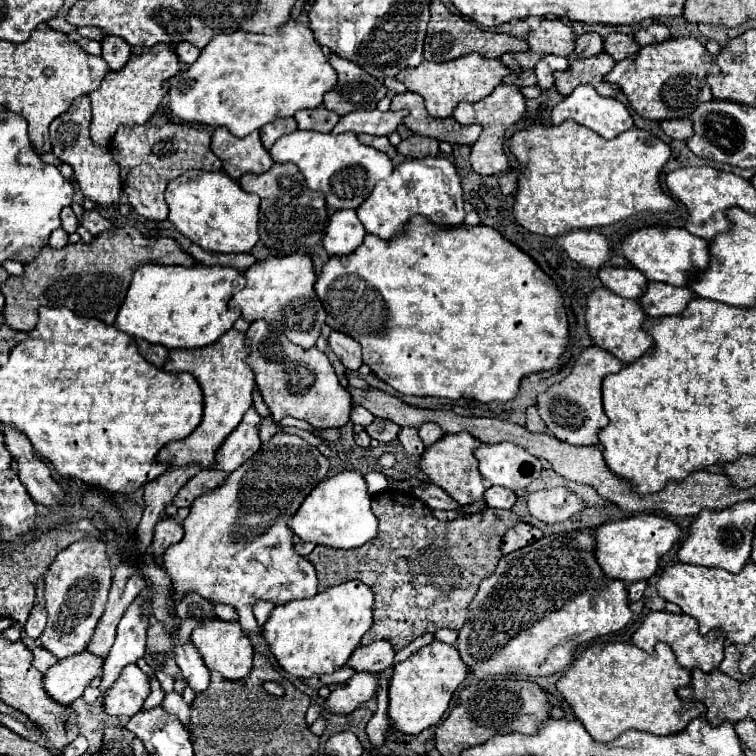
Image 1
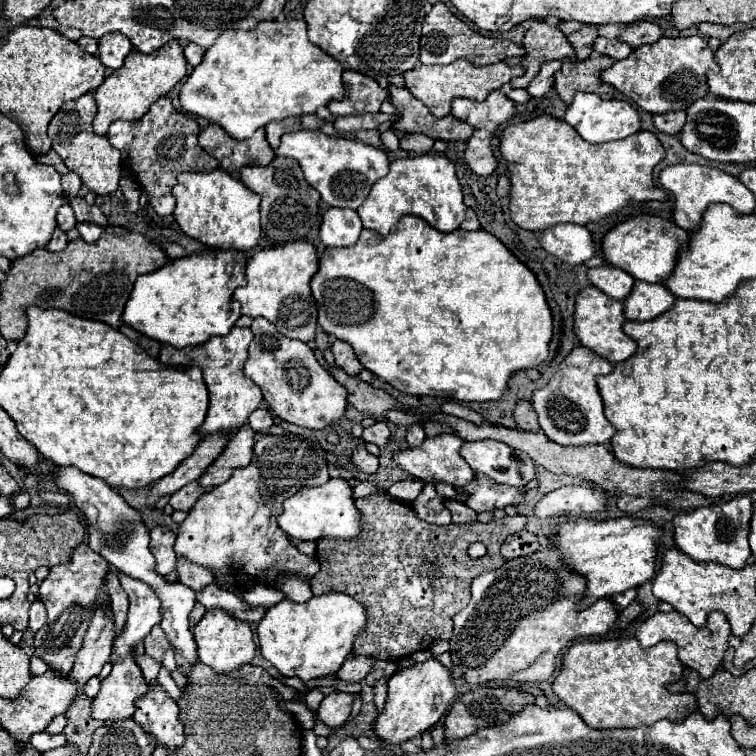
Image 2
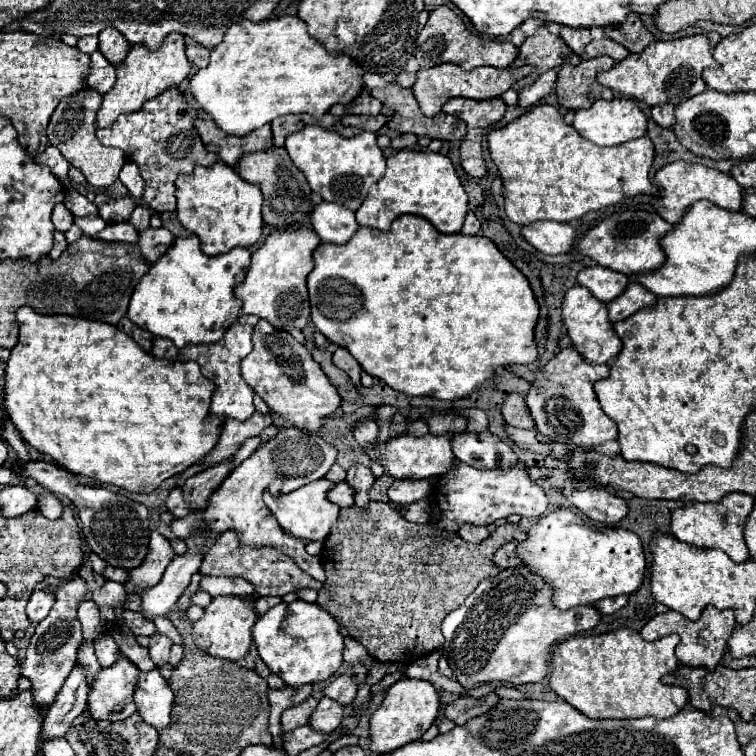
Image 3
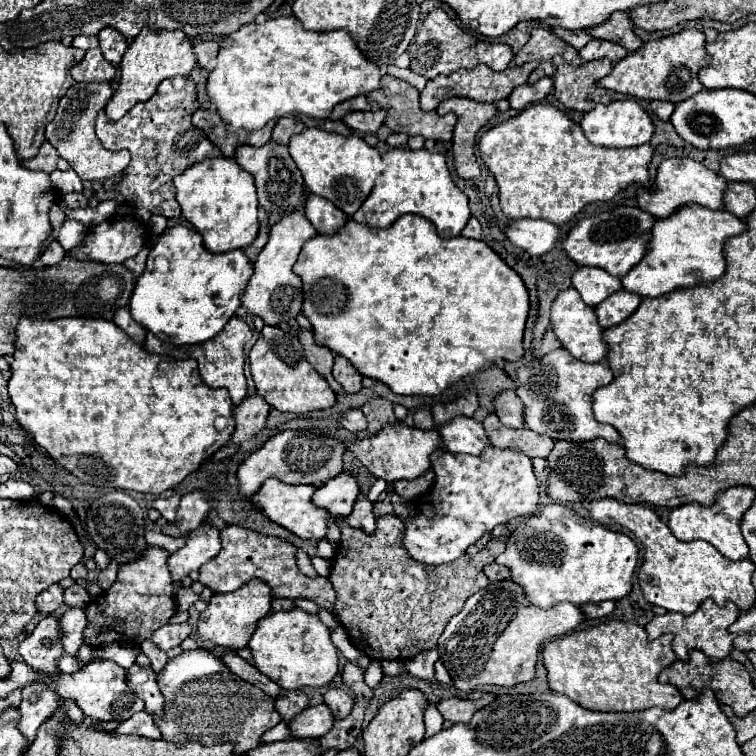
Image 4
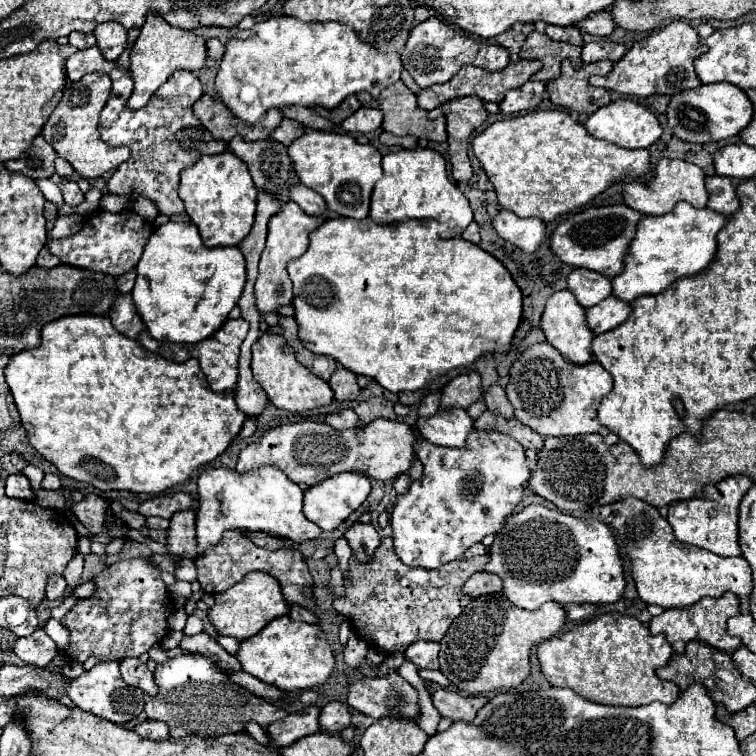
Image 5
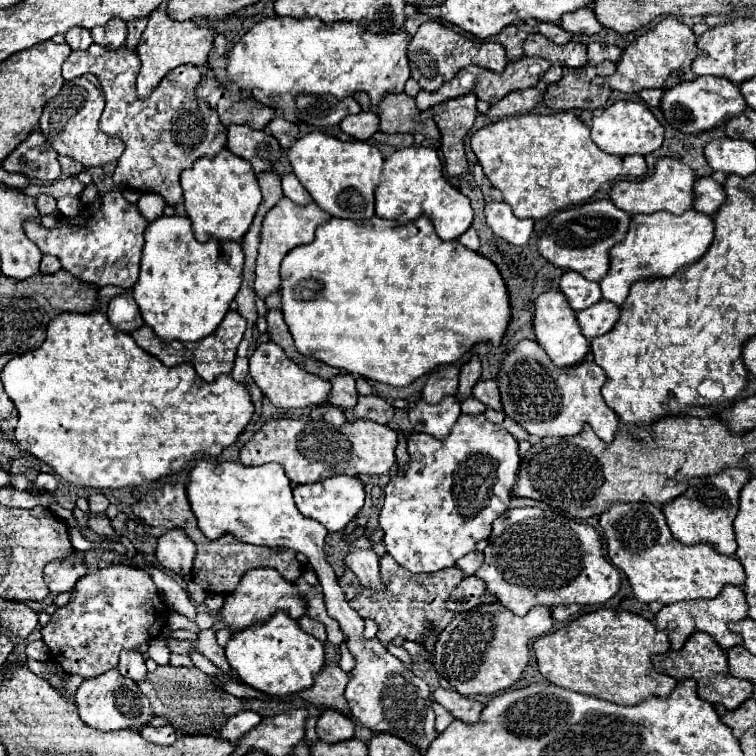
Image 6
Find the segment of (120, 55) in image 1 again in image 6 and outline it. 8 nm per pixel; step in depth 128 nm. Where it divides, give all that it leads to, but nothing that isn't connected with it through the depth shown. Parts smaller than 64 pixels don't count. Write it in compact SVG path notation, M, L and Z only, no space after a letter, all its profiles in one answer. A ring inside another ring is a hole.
M112 18L108 24L96 26L90 32L92 32L94 42L108 50L118 50L126 42L126 24L120 18Z

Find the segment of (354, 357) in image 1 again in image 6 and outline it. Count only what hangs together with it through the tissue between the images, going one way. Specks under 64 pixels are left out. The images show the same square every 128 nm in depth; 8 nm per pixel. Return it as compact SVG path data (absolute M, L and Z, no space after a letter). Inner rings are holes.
M336 374L330 378L332 392L330 392L330 404L340 406L340 408L352 408L358 402L358 392L356 392L356 382L352 374Z

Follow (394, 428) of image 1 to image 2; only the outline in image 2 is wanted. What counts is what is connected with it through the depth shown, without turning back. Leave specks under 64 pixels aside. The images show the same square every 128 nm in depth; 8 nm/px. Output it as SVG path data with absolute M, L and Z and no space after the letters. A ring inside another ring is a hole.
M378 420L376 424L364 428L364 434L362 434L362 440L364 442L374 442L378 446L384 446L390 438L390 428L386 424L386 420Z

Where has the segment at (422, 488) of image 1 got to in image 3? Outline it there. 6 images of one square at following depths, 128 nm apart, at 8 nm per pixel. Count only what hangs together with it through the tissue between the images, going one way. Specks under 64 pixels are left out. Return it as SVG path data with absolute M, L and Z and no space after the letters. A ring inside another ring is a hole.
M462 524L460 530L458 530L458 534L460 534L466 542L470 542L470 544L480 544L480 540L484 540L484 538L490 534L490 530L488 530L486 526Z

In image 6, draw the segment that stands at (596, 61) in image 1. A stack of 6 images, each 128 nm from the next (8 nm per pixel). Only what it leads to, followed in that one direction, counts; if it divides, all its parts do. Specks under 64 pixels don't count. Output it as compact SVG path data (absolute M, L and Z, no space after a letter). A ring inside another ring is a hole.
M600 62L596 66L586 64L582 68L564 68L564 76L556 84L548 84L544 102L552 110L596 110L604 108L610 96L610 88L594 86L592 78L598 74L612 74L614 62Z

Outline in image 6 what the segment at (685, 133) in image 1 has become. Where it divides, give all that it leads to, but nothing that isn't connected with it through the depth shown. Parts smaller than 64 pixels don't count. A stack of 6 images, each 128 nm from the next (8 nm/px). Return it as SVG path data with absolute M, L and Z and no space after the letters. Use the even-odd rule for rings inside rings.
M642 90L640 92L640 98L648 104L648 106L654 106L654 108L658 108L660 106L660 100L662 100L662 90Z

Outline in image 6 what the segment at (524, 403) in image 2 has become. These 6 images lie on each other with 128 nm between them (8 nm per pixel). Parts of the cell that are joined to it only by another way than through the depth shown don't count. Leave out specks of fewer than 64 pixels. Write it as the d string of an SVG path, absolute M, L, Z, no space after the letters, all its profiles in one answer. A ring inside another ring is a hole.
M480 380L476 382L476 388L472 390L474 398L478 398L482 404L486 404L492 410L502 410L502 402L500 402L500 392L498 392L498 384L494 380Z

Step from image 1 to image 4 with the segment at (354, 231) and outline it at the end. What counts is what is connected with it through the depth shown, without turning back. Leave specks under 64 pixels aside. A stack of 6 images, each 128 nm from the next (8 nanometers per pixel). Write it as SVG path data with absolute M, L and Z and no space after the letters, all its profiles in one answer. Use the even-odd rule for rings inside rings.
M314 194L306 202L306 218L312 222L318 234L336 234L348 222L348 214L340 212L332 202Z

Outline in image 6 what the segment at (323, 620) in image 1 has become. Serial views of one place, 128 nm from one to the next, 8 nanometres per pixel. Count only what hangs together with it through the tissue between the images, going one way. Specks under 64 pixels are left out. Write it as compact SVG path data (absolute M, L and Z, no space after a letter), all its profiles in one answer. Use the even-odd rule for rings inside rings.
M278 612L262 624L234 632L226 644L226 658L244 684L272 696L290 696L314 684L314 676L324 666L324 644L304 632L286 612Z

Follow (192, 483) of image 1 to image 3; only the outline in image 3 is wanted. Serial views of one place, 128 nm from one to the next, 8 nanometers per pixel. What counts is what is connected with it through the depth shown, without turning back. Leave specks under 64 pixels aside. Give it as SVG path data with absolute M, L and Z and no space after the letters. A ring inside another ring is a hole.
M174 488L166 500L168 510L176 516L176 518L184 518L190 512L190 504L184 500L184 490L182 488Z

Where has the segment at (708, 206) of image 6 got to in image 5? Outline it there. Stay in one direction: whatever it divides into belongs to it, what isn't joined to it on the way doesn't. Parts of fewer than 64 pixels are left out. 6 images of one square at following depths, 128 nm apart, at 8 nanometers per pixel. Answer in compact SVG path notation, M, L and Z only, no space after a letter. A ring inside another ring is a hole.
M710 176L706 178L706 188L710 194L708 206L724 216L732 216L740 208L740 200L736 196L736 186L730 178L724 176Z

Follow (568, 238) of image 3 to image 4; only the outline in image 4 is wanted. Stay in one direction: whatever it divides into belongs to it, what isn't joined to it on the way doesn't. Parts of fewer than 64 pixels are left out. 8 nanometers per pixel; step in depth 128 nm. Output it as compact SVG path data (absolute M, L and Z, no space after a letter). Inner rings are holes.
M514 220L506 236L510 242L526 250L528 254L546 254L560 240L560 228L546 220Z

